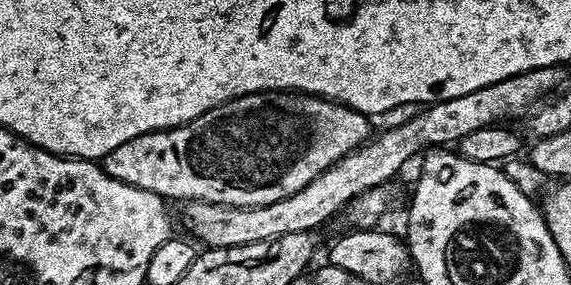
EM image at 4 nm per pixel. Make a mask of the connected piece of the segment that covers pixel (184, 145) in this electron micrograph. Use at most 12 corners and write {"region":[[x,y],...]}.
{"region":[[245,94],[105,155],[166,200],[266,206],[370,141],[316,94]]}

